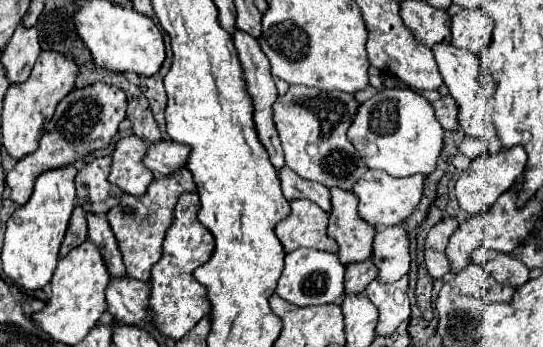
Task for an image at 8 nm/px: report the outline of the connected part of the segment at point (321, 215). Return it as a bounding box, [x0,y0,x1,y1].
[275,199,339,253]

